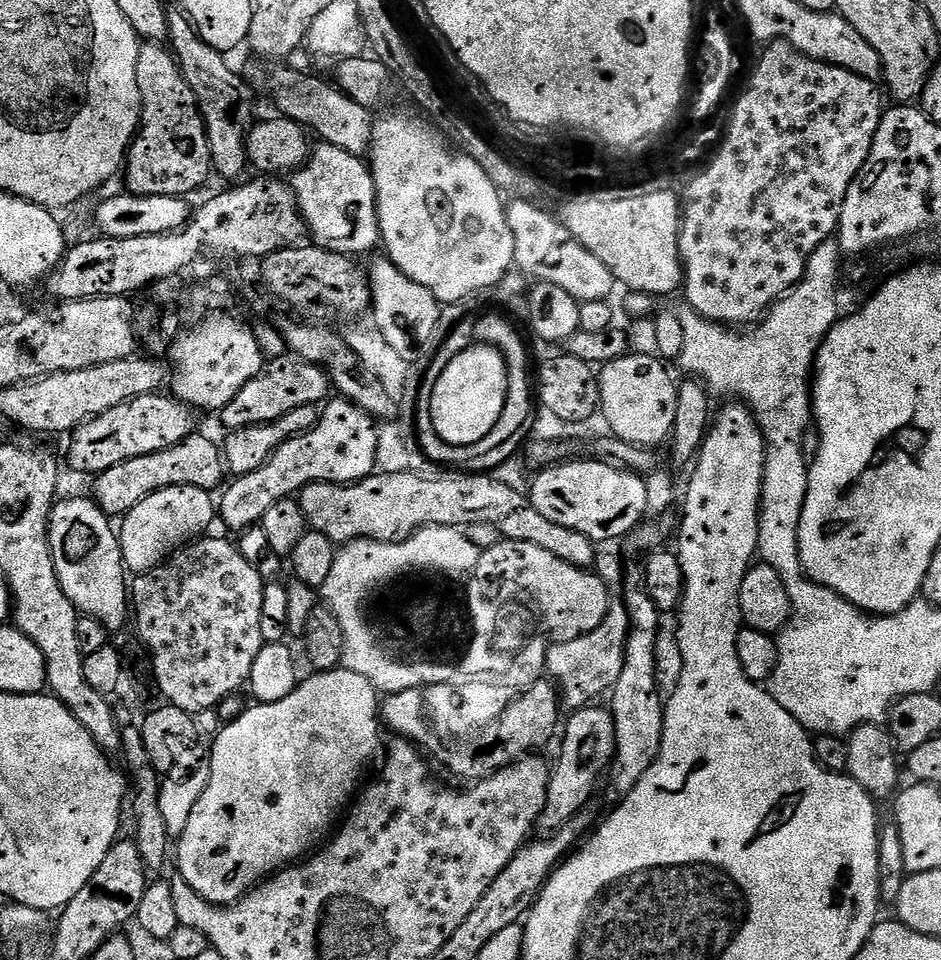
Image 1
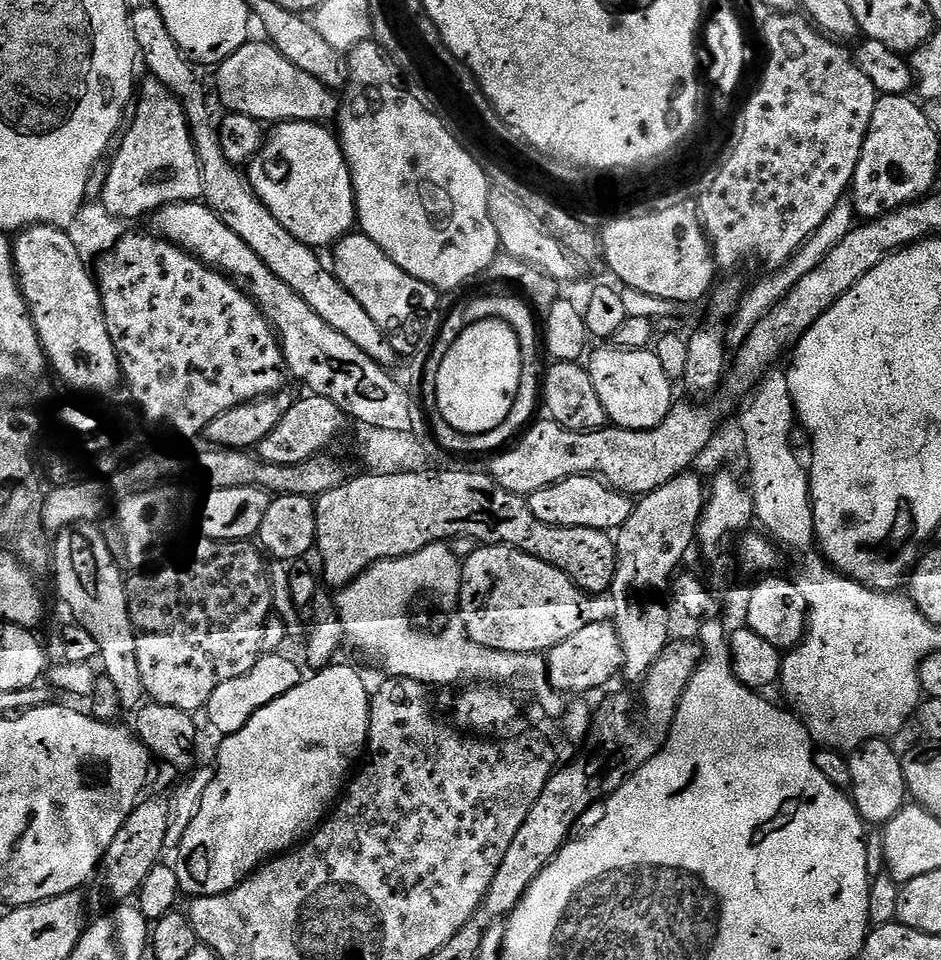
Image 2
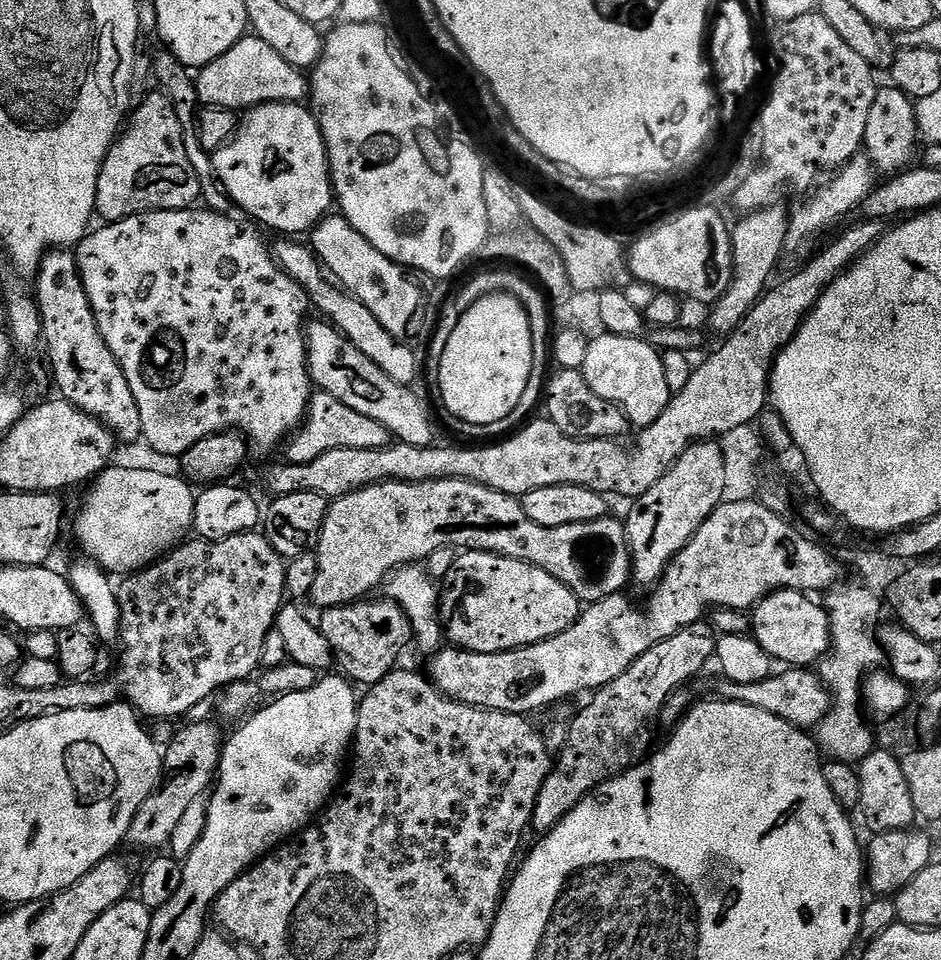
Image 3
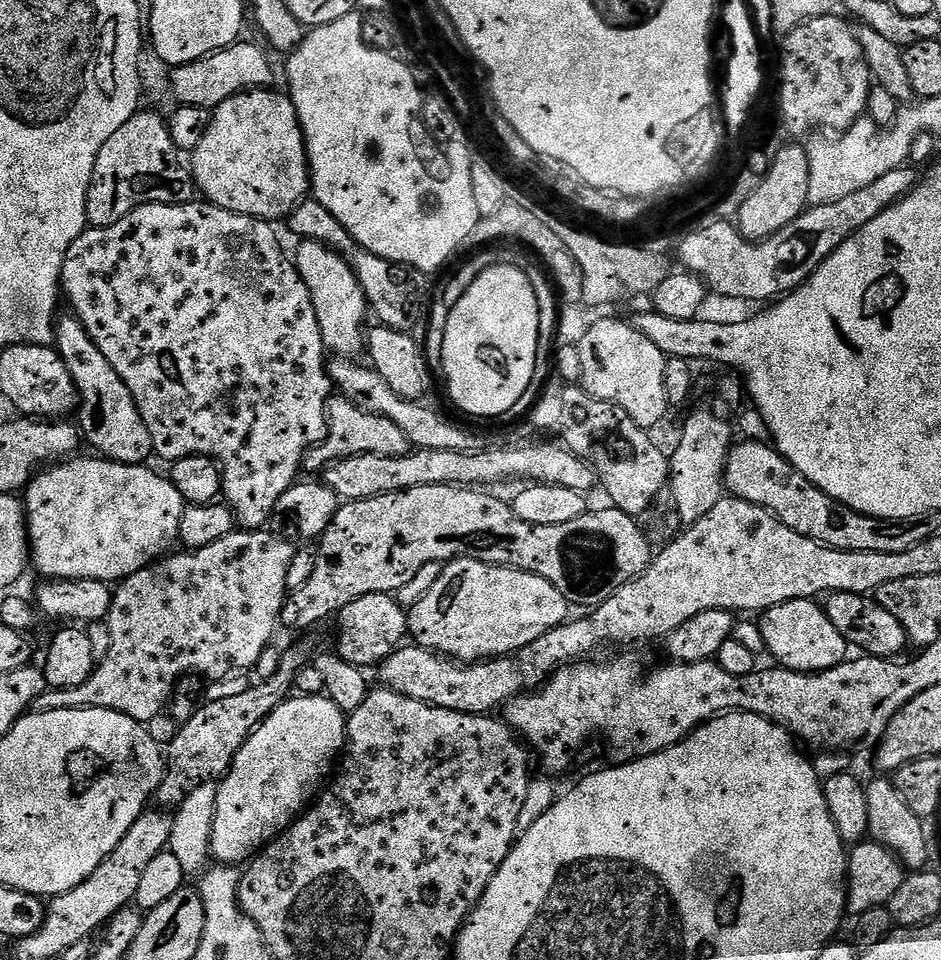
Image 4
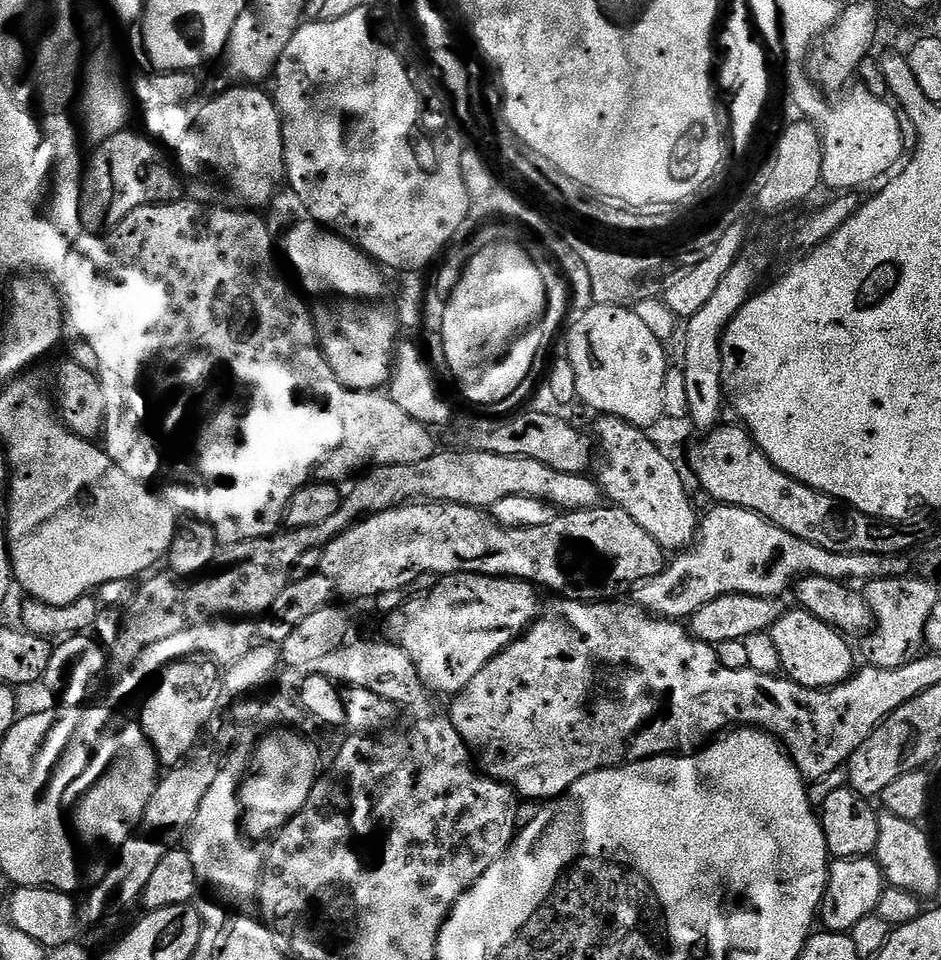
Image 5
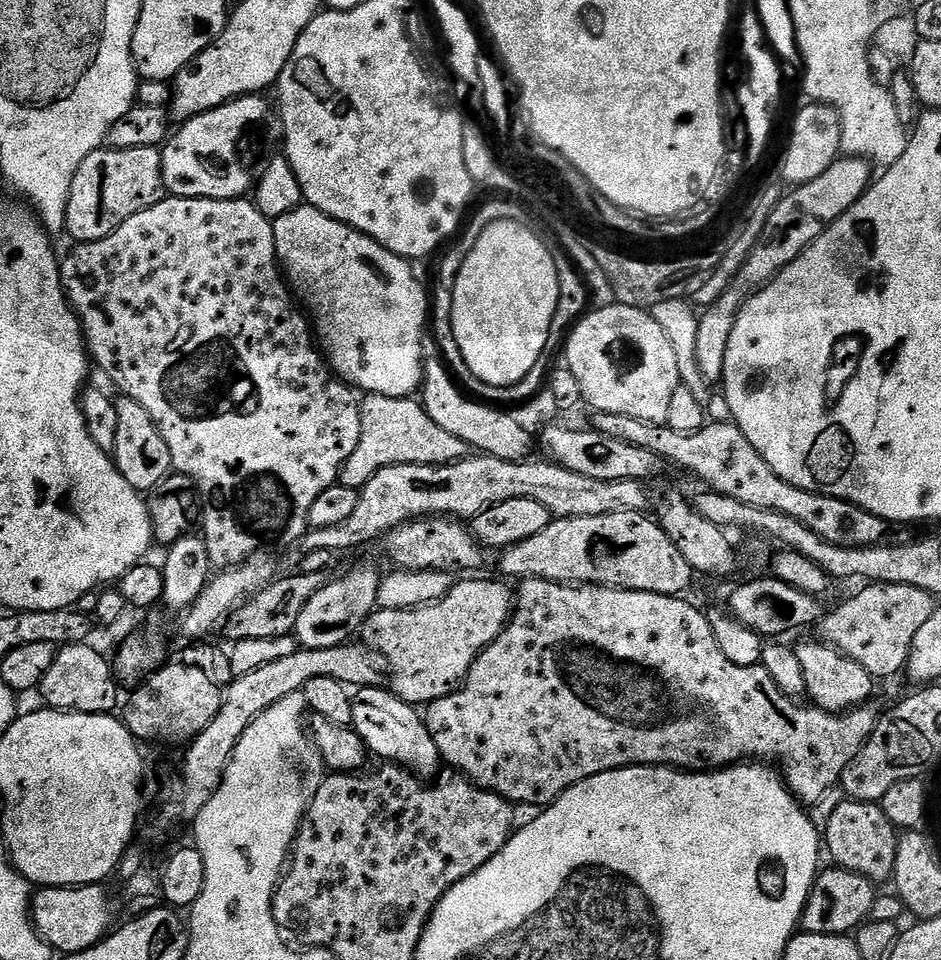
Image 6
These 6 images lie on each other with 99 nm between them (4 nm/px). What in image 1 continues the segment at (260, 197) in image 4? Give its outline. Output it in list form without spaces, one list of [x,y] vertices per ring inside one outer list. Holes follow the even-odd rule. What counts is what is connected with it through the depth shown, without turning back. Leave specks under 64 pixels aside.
[[[323,142],[317,145],[311,149],[304,167],[291,173],[290,187],[296,193],[296,204],[308,223],[315,247],[360,258],[363,252],[381,243],[372,169],[361,157],[338,146]]]

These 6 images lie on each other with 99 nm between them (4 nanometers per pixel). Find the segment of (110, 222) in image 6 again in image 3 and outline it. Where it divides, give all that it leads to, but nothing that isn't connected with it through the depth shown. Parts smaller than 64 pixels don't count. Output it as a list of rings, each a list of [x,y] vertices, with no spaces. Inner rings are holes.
[[[160,90],[153,91],[131,113],[126,127],[104,159],[98,174],[95,215],[99,219],[101,216],[101,221],[111,222],[140,212],[190,208],[201,196],[202,181],[194,166],[190,166],[182,122],[168,97]]]

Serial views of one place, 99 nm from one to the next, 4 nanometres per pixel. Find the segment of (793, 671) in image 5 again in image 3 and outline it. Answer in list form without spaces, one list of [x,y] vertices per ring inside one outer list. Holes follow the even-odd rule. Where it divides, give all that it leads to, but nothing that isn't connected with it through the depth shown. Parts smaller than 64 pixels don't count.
[[[783,588],[781,592],[770,593],[755,608],[751,609],[751,635],[756,637],[756,640],[762,646],[762,650],[766,650],[766,654],[770,654],[773,661],[780,663],[781,660],[784,663],[781,665],[784,666],[812,666],[829,651],[832,627],[828,621],[828,613],[823,603],[815,604],[812,600],[815,599],[811,595]]]

